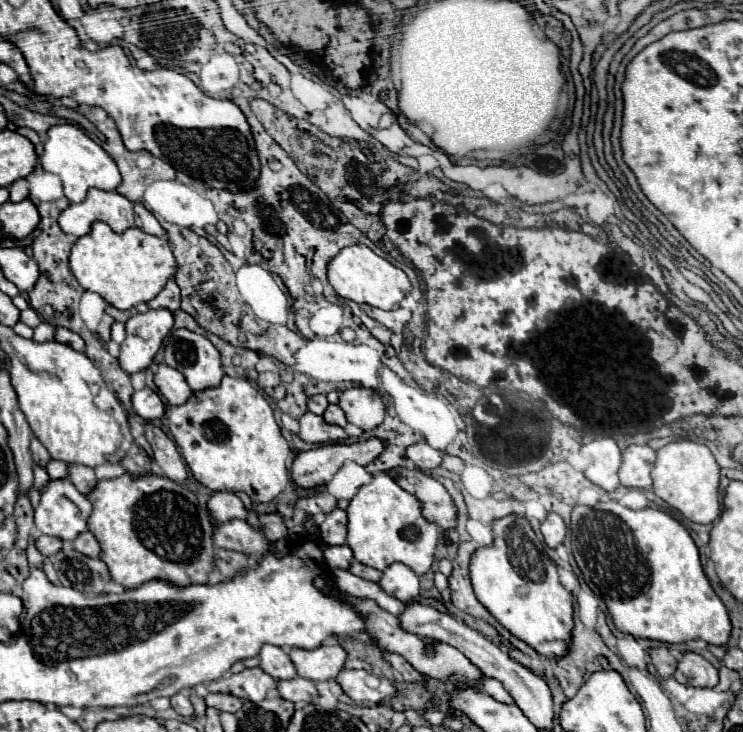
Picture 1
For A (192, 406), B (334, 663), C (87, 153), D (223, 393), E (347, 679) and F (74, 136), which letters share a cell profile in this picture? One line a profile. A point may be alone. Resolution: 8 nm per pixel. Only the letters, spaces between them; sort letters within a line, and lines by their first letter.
A D
B
C F
E

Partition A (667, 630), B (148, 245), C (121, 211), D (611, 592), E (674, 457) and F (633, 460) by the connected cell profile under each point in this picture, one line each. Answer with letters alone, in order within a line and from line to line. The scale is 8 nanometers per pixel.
A D
B
C
E
F

